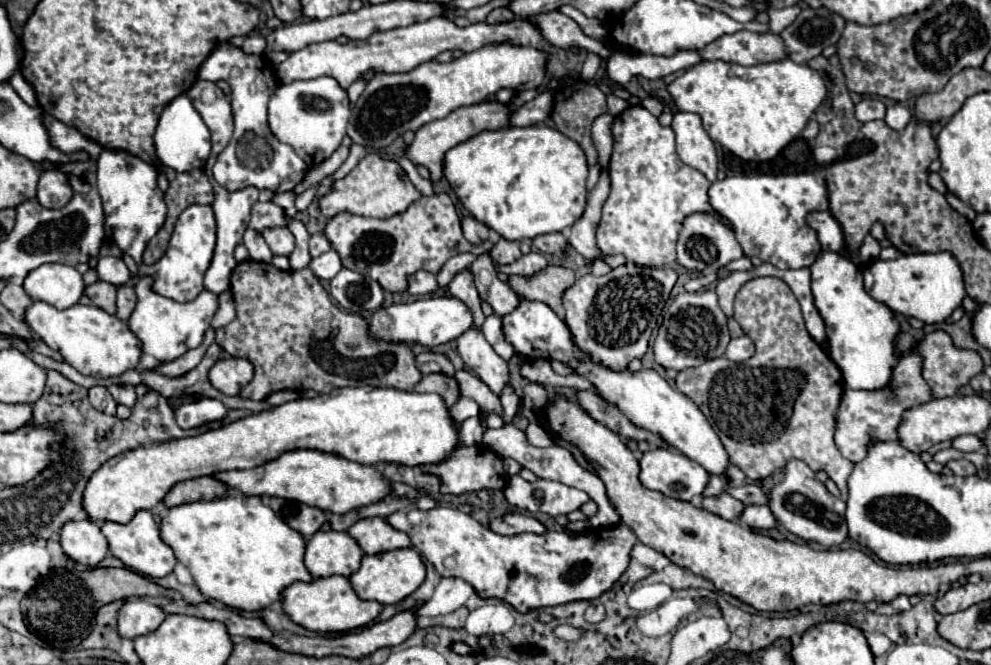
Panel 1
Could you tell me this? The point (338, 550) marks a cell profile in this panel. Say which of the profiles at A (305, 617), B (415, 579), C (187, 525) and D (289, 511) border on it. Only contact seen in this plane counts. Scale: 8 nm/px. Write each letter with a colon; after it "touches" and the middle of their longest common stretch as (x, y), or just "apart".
A: touches (331, 575)
B: touches (359, 566)
C: touches (304, 561)
D: touches (312, 534)

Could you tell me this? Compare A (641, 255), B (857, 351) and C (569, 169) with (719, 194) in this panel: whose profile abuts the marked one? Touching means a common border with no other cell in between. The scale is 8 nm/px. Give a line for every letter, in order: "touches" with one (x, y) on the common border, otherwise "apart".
A: touches (708, 197)
B: touches (816, 258)
C: apart

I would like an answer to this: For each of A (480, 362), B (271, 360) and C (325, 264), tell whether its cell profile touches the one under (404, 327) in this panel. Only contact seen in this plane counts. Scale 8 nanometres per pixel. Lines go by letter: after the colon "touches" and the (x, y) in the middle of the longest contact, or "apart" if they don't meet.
A: touches (463, 333)
B: touches (383, 339)
C: apart

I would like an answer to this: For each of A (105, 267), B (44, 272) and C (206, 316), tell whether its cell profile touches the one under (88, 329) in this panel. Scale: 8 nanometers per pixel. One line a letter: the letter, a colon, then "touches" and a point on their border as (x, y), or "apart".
A: apart
B: touches (54, 305)
C: touches (135, 335)

